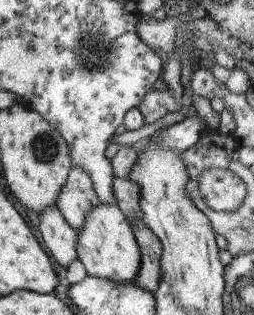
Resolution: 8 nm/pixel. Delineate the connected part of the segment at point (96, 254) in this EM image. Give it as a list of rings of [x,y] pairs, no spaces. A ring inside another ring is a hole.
[[[99,201],[87,211],[82,227],[76,232],[76,253],[77,258],[83,263],[88,276],[122,283],[134,281],[141,260],[133,231],[124,218],[122,211],[114,202],[105,204]]]

